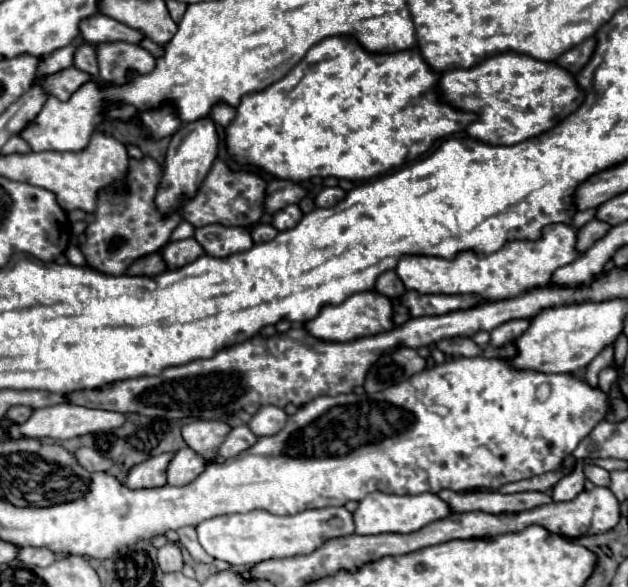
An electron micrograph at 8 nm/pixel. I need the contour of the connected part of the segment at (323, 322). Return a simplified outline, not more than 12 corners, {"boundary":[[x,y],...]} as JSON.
{"boundary":[[376,290],[324,306],[306,324],[320,340],[348,342],[394,328]]}

